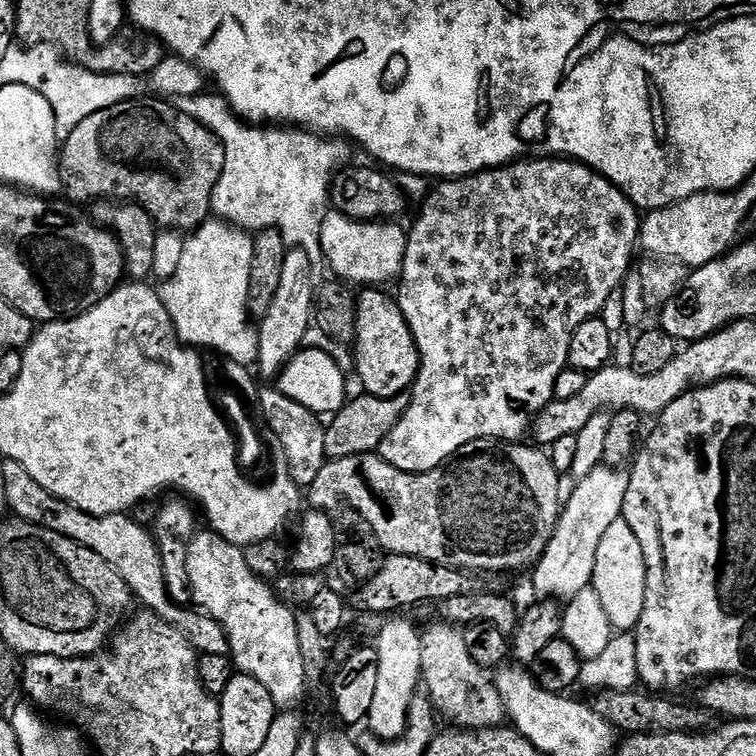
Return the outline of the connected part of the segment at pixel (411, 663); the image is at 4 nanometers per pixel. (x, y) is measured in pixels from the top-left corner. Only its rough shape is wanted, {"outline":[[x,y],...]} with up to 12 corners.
{"outline":[[387,619],[374,640],[377,689],[367,725],[403,736],[420,688],[420,630]]}

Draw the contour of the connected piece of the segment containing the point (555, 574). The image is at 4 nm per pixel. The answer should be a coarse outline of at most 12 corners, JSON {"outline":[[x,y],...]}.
{"outline":[[611,415],[574,438],[567,497],[534,565],[537,597],[589,587],[598,545],[624,515],[629,473],[600,466]]}

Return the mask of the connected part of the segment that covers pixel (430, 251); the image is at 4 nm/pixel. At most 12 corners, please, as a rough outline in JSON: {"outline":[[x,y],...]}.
{"outline":[[594,169],[437,183],[380,457],[520,442],[642,219]]}

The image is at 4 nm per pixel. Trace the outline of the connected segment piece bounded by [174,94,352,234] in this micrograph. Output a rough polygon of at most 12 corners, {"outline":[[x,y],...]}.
{"outline":[[177,96],[224,147],[212,212],[252,234],[330,211],[343,139]]}

